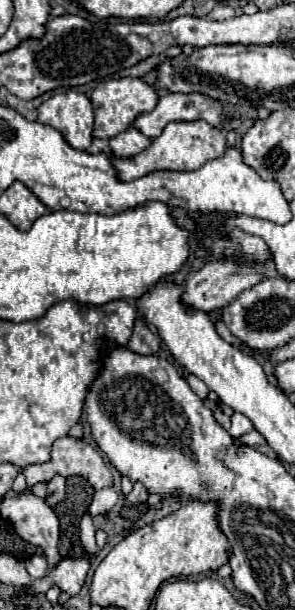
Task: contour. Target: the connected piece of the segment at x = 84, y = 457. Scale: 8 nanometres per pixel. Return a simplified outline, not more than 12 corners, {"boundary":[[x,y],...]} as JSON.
{"boundary":[[62,437],[52,459],[24,469],[28,485],[56,473],[80,475],[94,489],[112,485],[112,469],[86,441]]}

